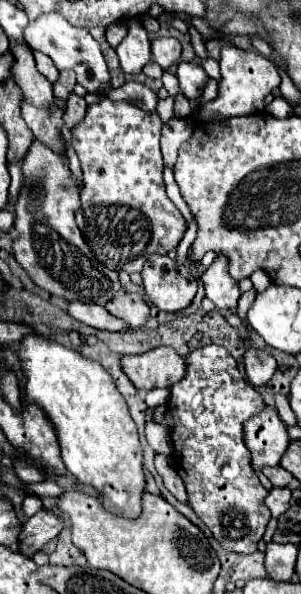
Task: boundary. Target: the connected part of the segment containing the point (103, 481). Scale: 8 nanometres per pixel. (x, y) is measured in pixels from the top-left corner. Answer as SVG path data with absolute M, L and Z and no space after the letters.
M37 334L23 338L17 354L27 378L25 398L43 408L51 418L67 470L77 482L93 486L101 494L99 500L107 512L137 518L145 492L143 448L127 402L119 394L113 378L101 364Z

